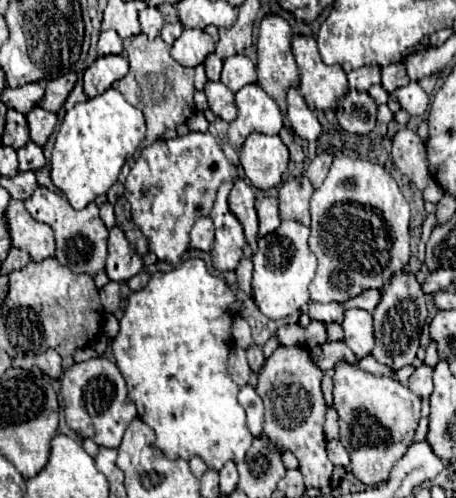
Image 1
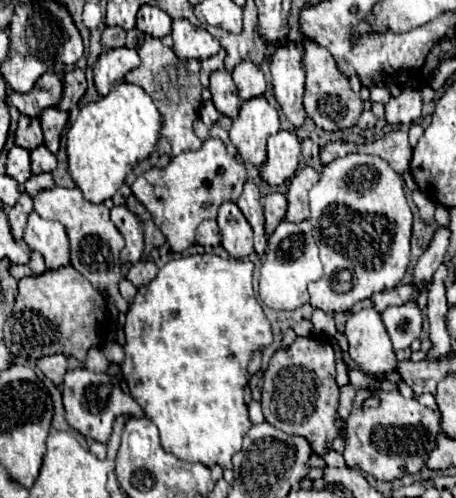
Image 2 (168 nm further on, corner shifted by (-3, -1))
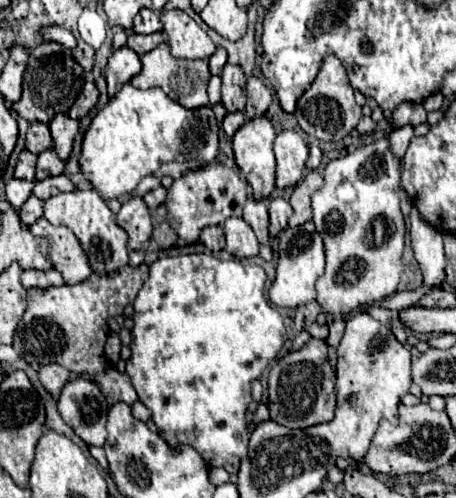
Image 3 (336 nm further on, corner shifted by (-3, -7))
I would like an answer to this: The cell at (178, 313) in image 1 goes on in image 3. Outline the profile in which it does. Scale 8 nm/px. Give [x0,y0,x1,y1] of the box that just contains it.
[126,250,286,475]

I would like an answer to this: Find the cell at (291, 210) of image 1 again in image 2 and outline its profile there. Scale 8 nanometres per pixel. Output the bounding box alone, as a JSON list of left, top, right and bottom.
[286,169,320,223]

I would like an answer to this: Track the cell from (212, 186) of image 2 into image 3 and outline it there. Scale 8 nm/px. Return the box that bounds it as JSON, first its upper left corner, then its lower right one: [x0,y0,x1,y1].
[168,163,248,243]

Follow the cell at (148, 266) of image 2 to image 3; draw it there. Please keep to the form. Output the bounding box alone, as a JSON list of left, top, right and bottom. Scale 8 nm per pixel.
[14,263,148,405]

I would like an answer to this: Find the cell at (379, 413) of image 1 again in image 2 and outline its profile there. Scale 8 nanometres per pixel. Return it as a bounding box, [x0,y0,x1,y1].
[344,389,440,481]

